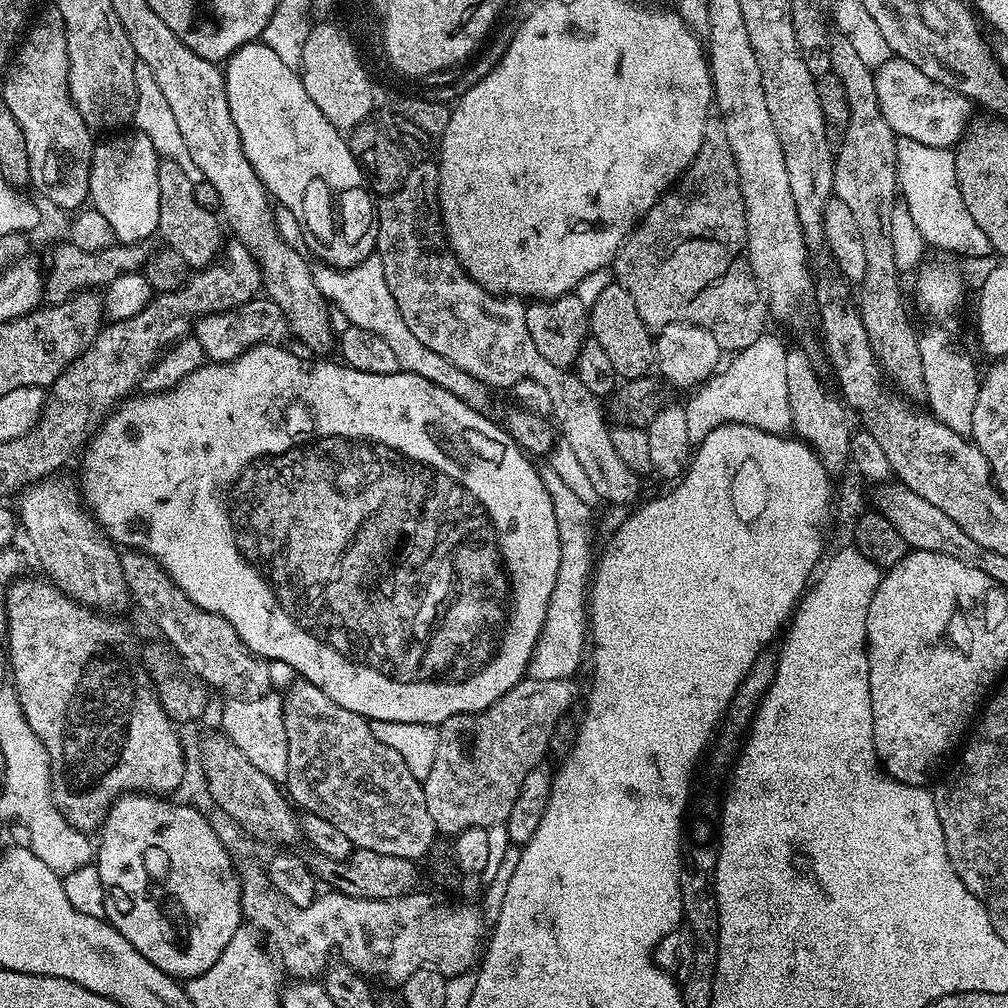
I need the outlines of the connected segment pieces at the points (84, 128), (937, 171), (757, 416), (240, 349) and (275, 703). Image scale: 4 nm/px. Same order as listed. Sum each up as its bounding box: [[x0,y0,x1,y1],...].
[[2,6,94,210],[896,136,996,288],[686,334,792,442],[194,298,290,362],[220,694,288,782]]

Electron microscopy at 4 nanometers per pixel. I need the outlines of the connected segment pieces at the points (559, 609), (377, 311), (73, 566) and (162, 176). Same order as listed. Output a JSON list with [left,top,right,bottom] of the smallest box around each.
[[527,466,594,680],[312,254,488,409],[19,474,130,614],[158,159,222,270]]

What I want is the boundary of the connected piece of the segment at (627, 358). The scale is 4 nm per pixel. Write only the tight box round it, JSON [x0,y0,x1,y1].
[588,282,654,382]

